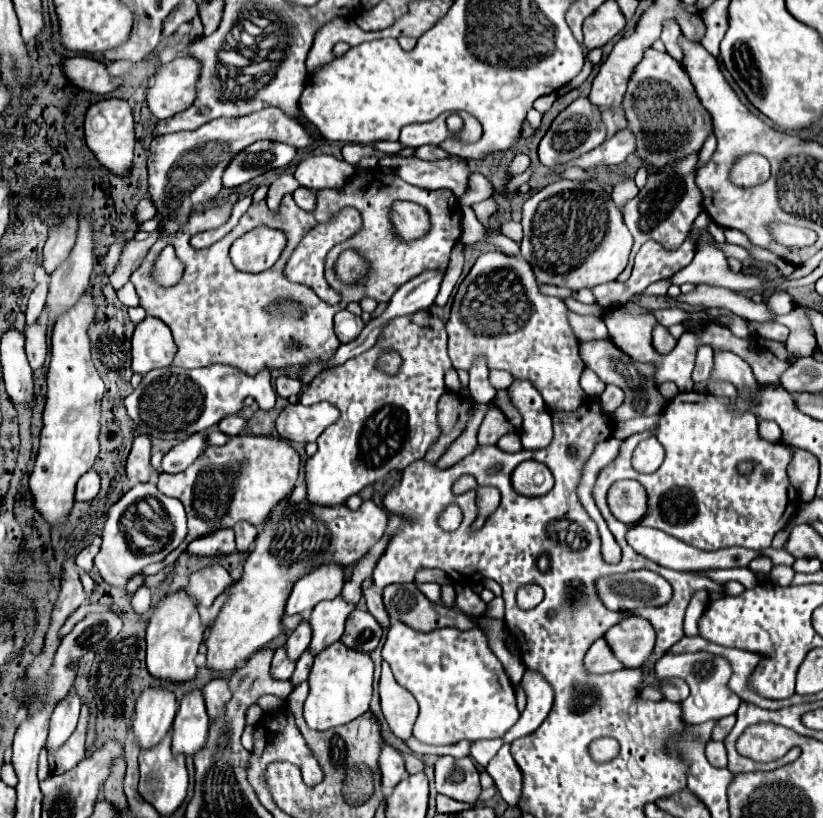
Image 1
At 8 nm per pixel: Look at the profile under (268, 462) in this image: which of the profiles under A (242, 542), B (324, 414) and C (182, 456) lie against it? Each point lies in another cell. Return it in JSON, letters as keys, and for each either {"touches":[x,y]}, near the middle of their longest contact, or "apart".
{"A":{"touches":[245,521]},"B":{"touches":[283,438]},"C":{"touches":[189,466]}}

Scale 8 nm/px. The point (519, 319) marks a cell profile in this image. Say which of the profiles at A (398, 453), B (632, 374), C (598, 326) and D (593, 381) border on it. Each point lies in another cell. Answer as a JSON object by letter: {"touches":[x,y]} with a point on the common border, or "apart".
{"A":{"touches":[446,345]},"B":{"touches":[580,355]},"C":{"touches":[573,329]},"D":{"touches":[580,384]}}

